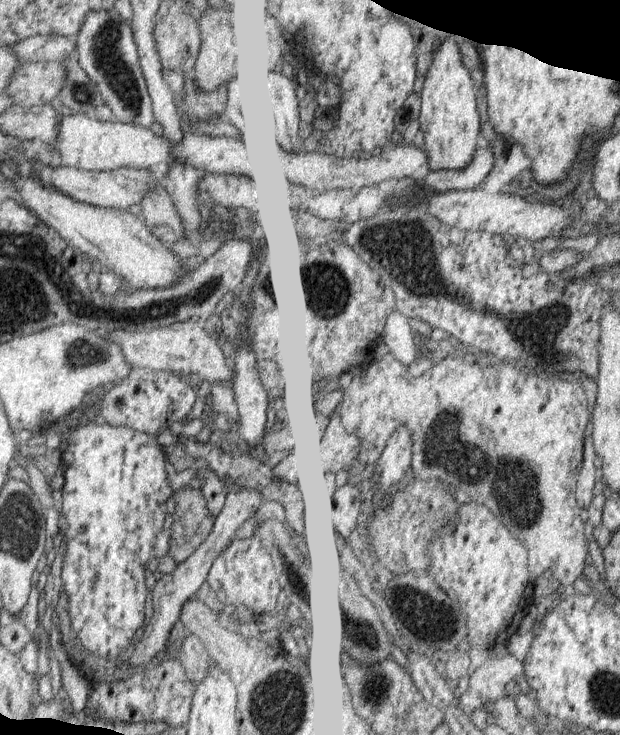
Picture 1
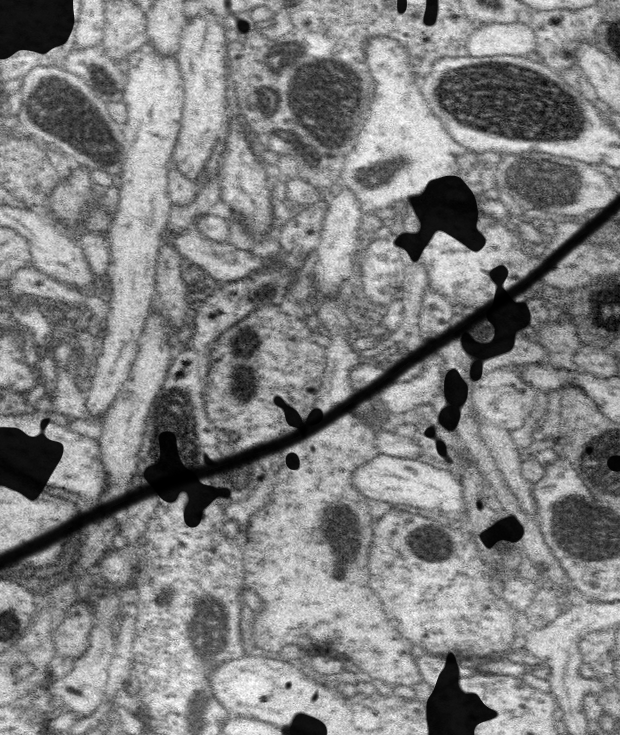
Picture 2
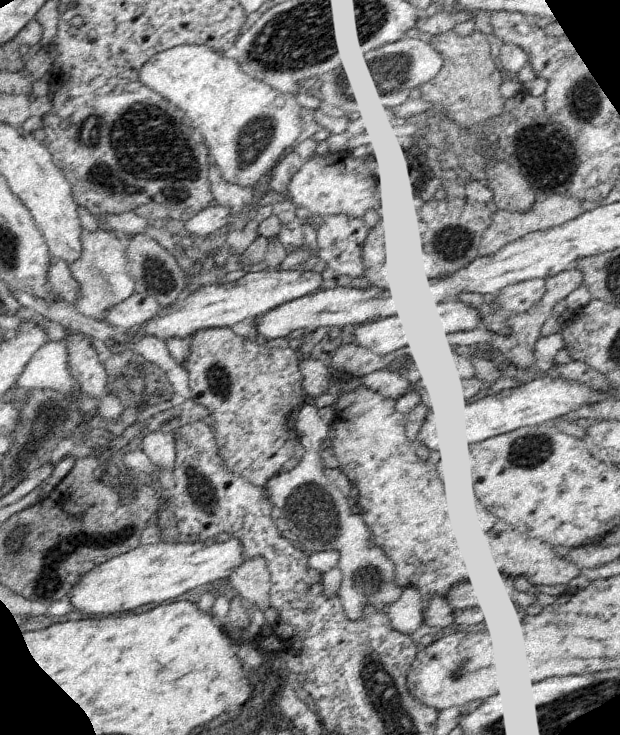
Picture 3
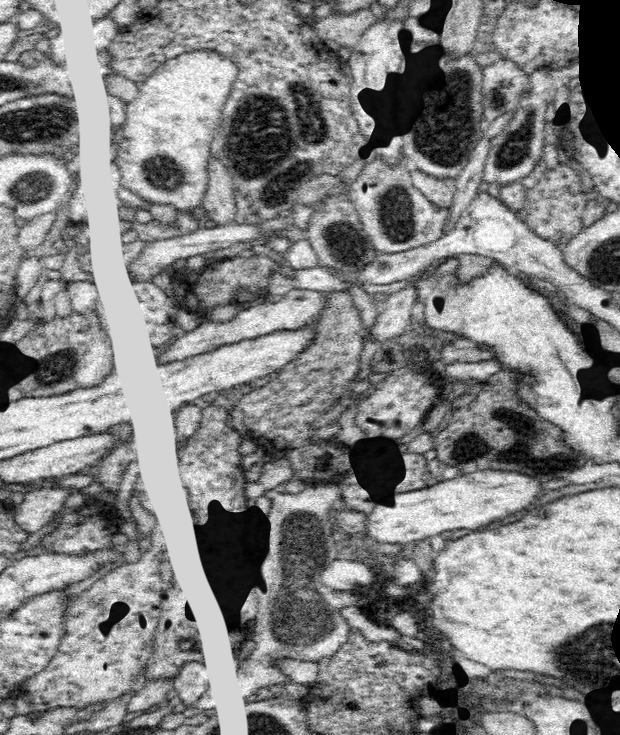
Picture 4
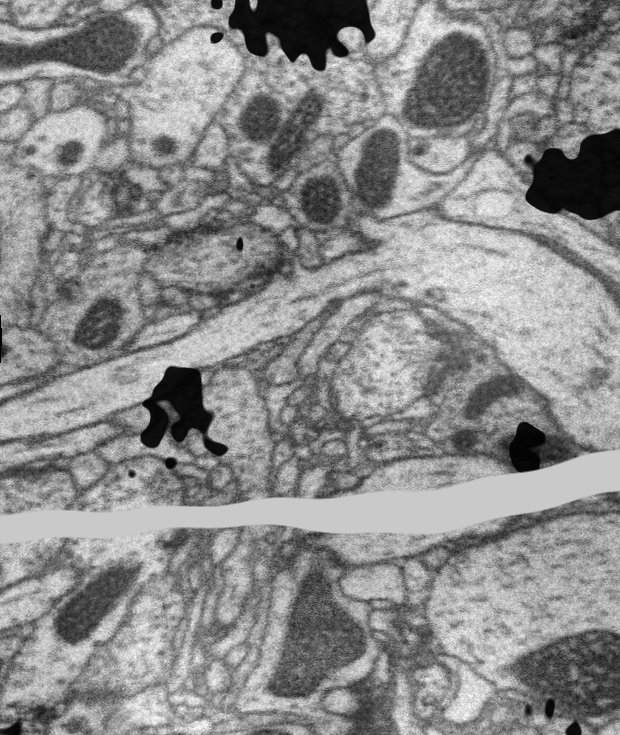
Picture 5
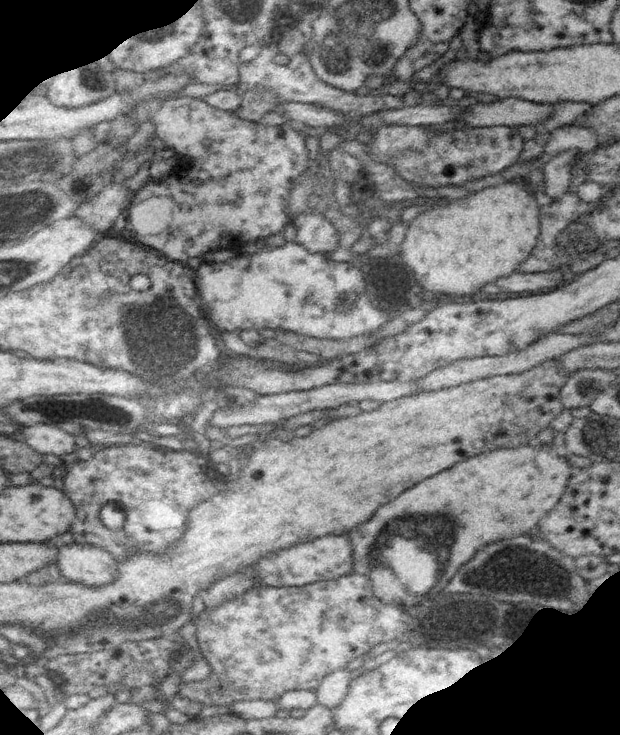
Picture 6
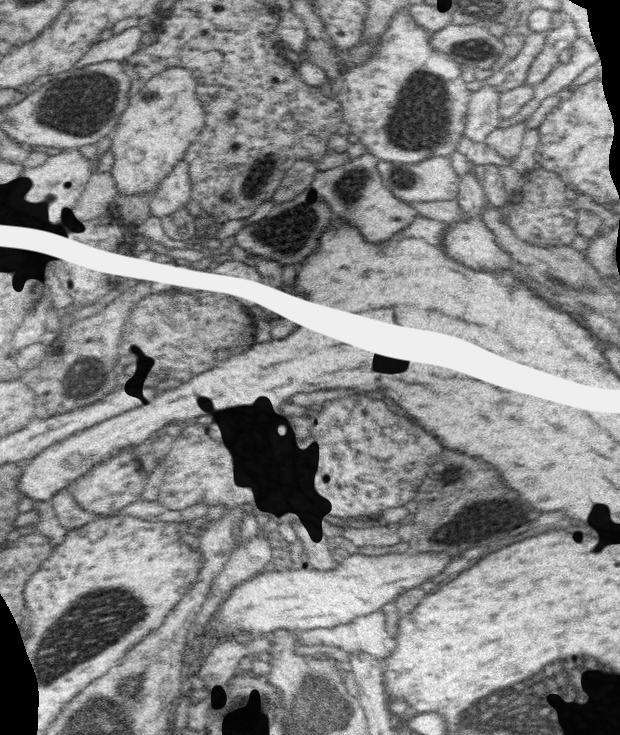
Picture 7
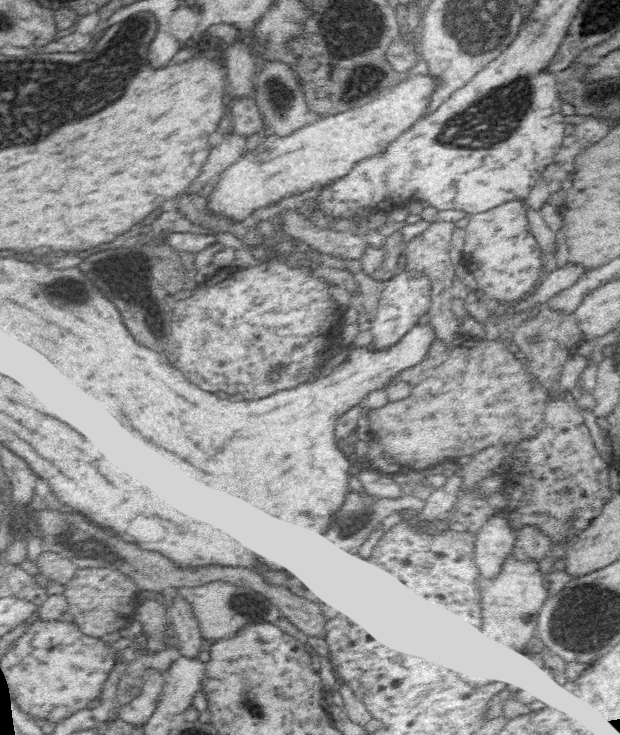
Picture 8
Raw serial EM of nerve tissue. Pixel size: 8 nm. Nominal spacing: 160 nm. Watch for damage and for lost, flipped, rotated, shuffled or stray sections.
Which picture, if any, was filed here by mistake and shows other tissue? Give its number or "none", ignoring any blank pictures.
6

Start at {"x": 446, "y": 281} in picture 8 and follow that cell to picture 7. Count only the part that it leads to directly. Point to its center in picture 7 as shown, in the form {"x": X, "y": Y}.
{"x": 201, "y": 468}

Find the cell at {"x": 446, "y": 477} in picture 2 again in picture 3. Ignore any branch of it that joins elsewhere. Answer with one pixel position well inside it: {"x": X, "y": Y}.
{"x": 542, "y": 401}

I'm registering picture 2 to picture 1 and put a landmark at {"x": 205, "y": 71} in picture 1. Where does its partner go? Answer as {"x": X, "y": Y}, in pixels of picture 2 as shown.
{"x": 38, "y": 207}

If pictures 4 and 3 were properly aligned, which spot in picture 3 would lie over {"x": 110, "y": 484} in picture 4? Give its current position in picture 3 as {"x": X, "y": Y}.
{"x": 463, "y": 360}

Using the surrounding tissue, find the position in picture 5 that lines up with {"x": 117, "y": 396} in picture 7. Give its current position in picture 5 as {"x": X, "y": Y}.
{"x": 125, "y": 340}

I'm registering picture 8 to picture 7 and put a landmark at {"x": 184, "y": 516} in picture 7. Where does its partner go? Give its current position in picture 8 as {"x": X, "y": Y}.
{"x": 421, "y": 222}

